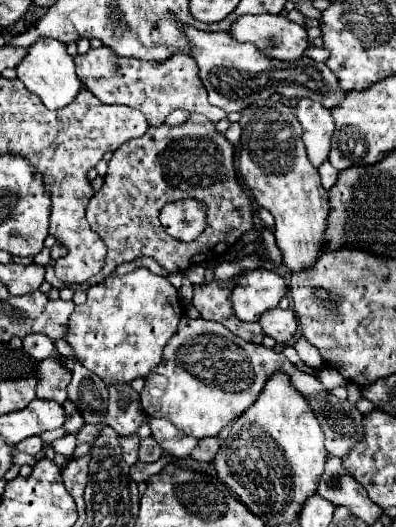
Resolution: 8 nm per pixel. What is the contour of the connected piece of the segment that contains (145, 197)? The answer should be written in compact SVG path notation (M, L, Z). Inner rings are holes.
M189 113L187 121L177 127L171 127L167 123L161 127L149 127L143 137L131 139L123 143L117 151L113 151L105 183L87 205L87 221L91 229L101 237L101 241L107 245L105 265L99 275L73 287L85 291L91 285L101 283L105 277L109 277L117 269L117 265L133 261L137 257L153 257L167 273L183 273L191 265L213 261L213 257L221 255L225 247L235 245L245 233L249 233L255 227L255 223L253 223L251 195L245 193L245 189L237 179L233 157L235 157L235 145L231 145L223 137L223 133L219 133L215 125L209 119L201 117L199 113ZM187 197L195 197L207 205L207 229L197 241L191 243L173 239L159 223L159 211L165 203Z

